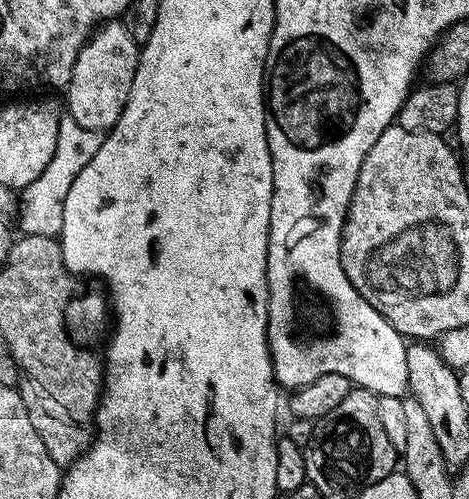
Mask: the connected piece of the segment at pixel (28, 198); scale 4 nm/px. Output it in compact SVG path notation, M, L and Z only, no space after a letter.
M61 115L54 157L51 158L39 178L28 184L22 192L22 203L19 205L18 213L20 212L22 228L20 230L25 235L57 237L60 234L66 195L70 192L70 186L73 185L74 178L81 173L82 167L94 158L104 137L105 135L101 132L87 130L86 127L80 126L72 116Z

